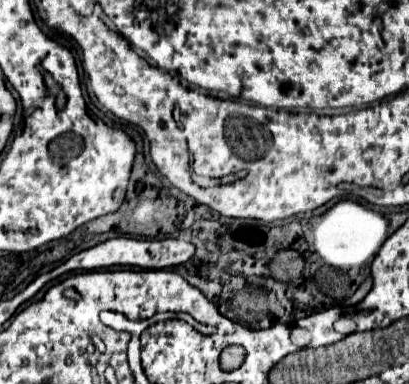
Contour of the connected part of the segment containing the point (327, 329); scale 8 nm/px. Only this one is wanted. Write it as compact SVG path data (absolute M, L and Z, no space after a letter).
M331 307L321 312L295 321L295 326L307 329L312 334L308 347L317 348L340 341L344 336L335 331L333 325L345 313L339 307Z

